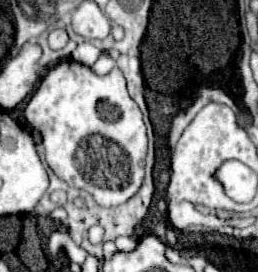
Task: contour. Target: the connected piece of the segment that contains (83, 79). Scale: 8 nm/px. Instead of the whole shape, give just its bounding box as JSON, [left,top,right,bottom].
[24,62,148,206]

